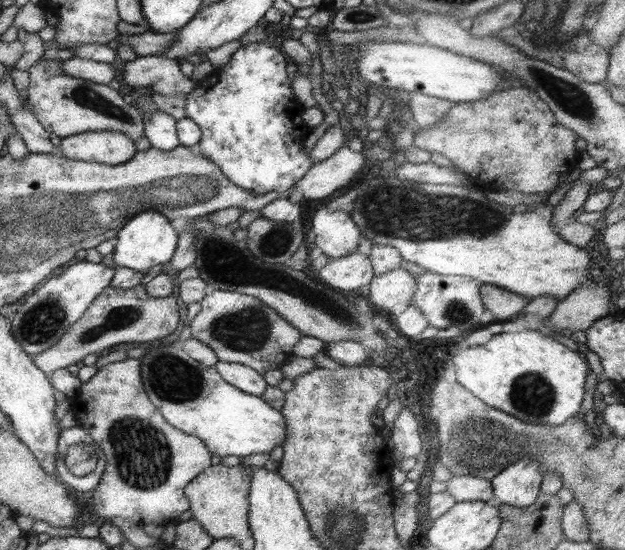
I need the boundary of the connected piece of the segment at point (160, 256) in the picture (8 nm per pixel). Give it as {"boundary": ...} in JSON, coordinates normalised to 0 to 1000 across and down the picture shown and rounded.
{"boundary":[[[253,385],[218,387],[186,424],[187,444],[179,458],[182,480],[221,496],[234,498],[245,484],[266,480],[275,471],[282,453],[285,427],[272,411],[269,398]]]}

